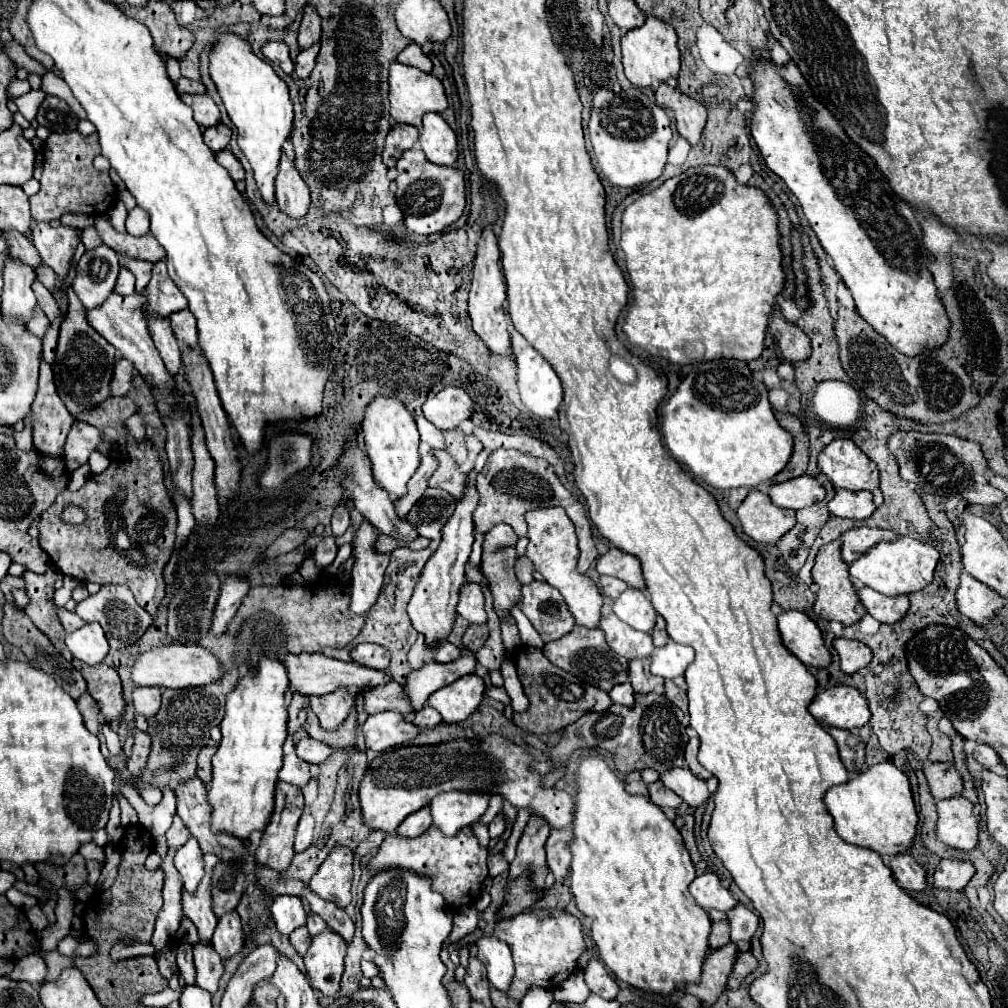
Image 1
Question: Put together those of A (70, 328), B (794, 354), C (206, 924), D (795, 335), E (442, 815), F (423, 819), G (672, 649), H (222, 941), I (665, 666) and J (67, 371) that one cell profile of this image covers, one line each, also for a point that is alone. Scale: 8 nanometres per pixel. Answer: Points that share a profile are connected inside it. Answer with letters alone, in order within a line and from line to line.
A J
B D
C
E
F
G I
H

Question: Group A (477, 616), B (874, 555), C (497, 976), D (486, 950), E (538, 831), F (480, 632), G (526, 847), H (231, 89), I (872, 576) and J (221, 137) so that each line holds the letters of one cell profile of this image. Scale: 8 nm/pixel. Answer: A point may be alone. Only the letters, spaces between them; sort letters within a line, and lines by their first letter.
A
B I
C D
E G
F
H
J

